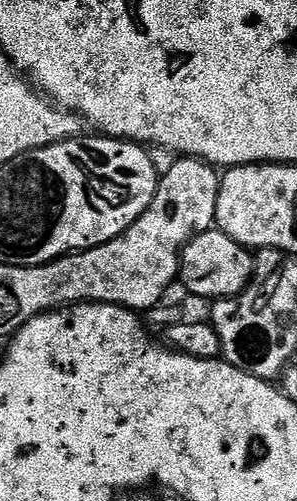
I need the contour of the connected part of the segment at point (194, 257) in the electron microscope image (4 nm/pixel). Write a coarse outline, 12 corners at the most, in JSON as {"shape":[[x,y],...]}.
{"shape":[[212,229],[179,260],[191,295],[231,299],[255,274],[248,248]]}

